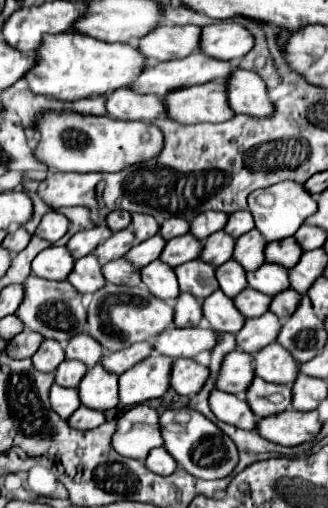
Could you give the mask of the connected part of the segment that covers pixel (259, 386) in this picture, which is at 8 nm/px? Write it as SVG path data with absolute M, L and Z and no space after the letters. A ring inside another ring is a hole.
M255 377L245 391L245 401L249 403L255 417L261 419L261 417L285 411L291 405L291 389L289 389L289 385L273 385L273 383L265 383L263 379ZM275 393L281 395L279 403L273 403L269 399Z

